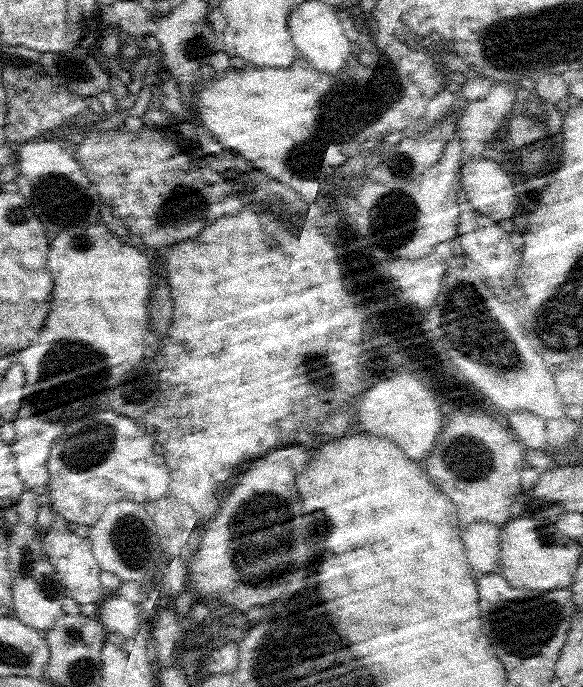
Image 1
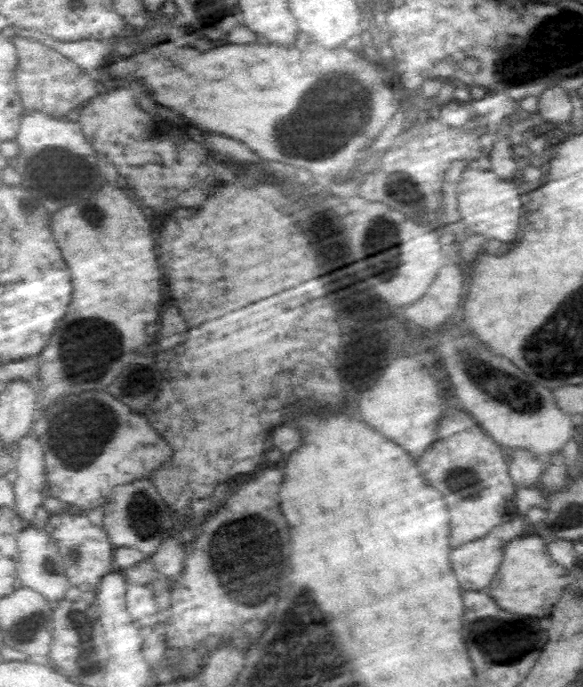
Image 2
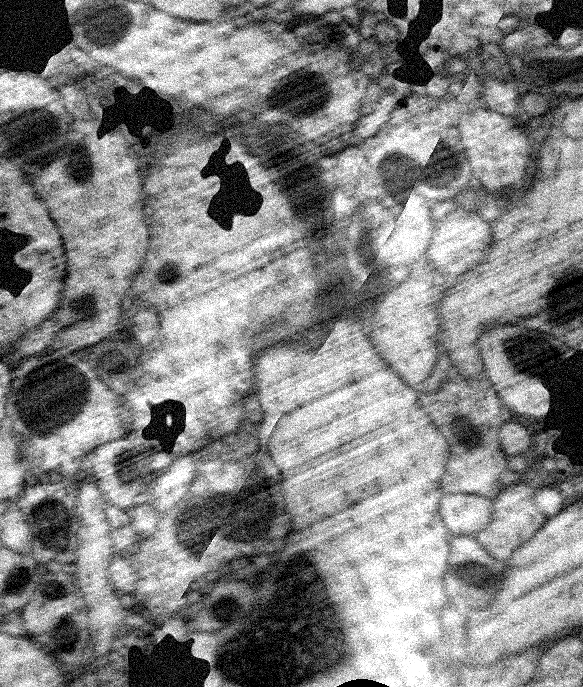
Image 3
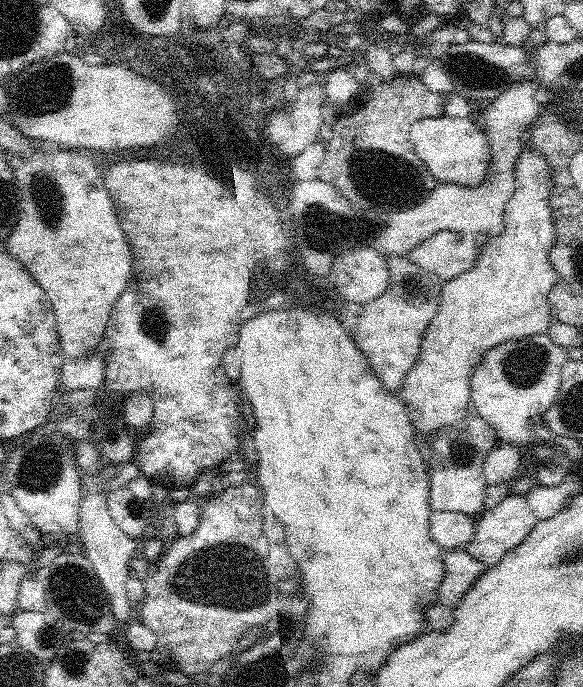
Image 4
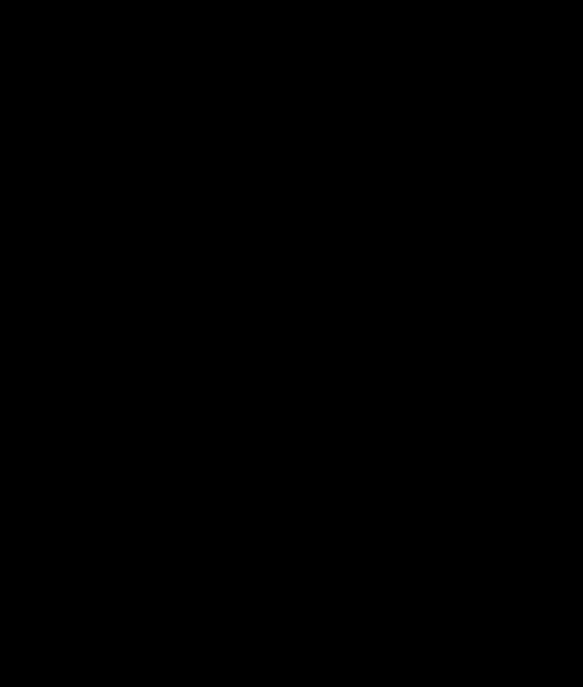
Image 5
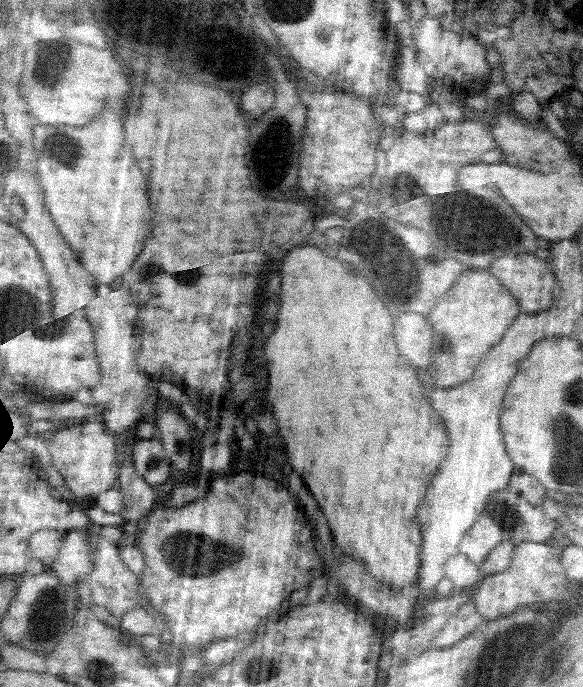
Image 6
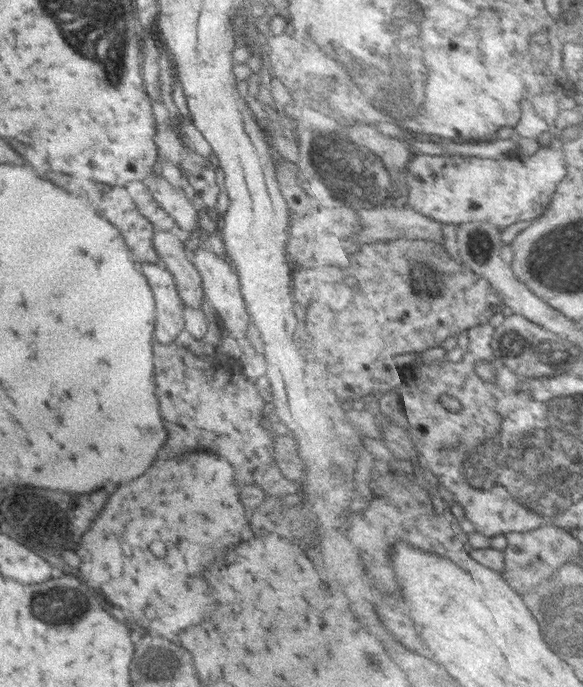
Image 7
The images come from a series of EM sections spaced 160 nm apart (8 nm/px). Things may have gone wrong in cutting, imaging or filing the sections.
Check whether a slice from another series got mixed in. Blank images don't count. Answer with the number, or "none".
7

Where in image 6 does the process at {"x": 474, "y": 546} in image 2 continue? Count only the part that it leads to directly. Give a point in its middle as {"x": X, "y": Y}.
{"x": 466, "y": 576}

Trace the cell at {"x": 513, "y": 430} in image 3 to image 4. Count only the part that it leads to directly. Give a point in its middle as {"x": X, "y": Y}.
{"x": 501, "y": 467}

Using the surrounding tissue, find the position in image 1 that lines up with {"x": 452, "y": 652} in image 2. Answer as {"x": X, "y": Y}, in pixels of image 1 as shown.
{"x": 460, "y": 634}

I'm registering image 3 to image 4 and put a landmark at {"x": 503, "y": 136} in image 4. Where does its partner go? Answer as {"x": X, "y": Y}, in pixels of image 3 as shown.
{"x": 553, "y": 133}

